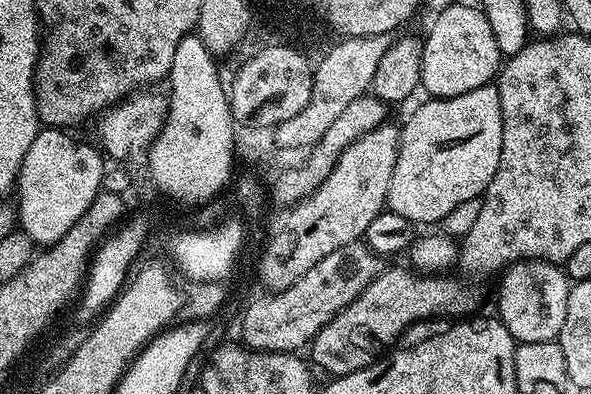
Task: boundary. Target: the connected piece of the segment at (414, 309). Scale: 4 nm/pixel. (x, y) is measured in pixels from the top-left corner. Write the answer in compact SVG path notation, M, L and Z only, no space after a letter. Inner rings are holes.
M387 266L376 277L376 281L372 281L372 285L368 285L368 289L364 289L364 293L356 297L356 301L352 301L352 305L336 313L336 317L329 319L314 334L308 352L310 351L312 363L314 358L315 368L323 367L330 377L356 373L356 369L364 369L394 345L389 343L396 342L413 323L430 319L433 315L466 317L478 303L472 288L465 287L454 279L445 279L445 274L407 270Z

